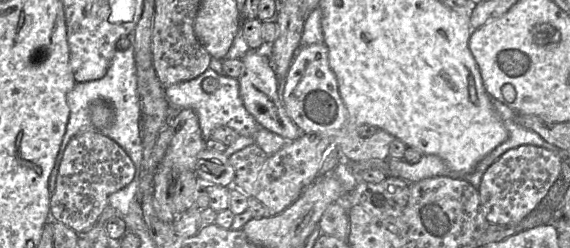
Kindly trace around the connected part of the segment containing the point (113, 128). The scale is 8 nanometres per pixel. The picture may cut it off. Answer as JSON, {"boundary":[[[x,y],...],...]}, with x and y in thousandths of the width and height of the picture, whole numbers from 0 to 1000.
{"boundary":[[[233,185],[221,202],[205,202],[195,242],[186,298],[172,323],[132,339],[130,355],[118,383],[121,427],[121,484],[105,585],[102,625],[86,718],[86,778],[91,790],[93,754],[98,758],[98,710],[121,569],[140,532],[168,524],[160,492],[158,427],[168,403],[181,403],[195,419],[200,448],[198,500],[175,528],[211,585],[232,641],[242,702],[247,698],[251,593],[246,520],[246,427],[240,371],[240,298],[237,258],[237,210]]]}

